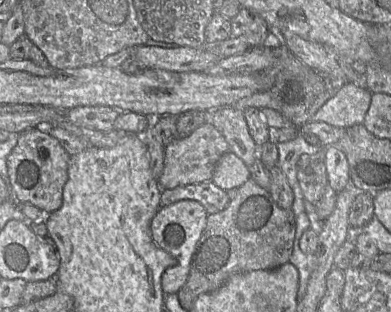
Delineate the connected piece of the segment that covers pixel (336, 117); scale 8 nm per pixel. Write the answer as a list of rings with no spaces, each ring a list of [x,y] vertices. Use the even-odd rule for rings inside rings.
[[[345,83],[337,88],[335,94],[308,121],[325,122],[340,128],[362,124],[370,104],[371,94],[365,87],[359,87],[353,83]]]

